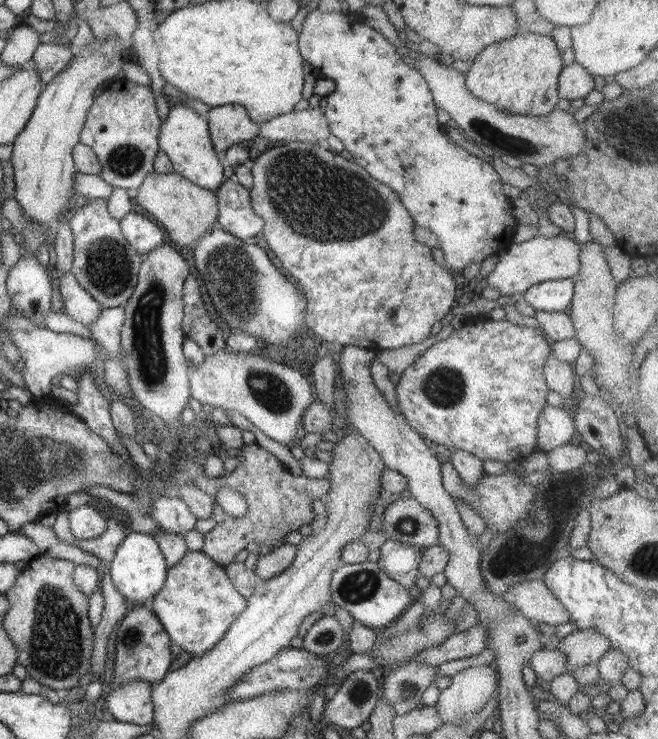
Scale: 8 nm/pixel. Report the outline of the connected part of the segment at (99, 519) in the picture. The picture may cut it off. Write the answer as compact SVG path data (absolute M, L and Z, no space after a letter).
M87 505L68 511L67 520L70 533L77 540L97 538L105 534L105 527L107 527L107 520Z

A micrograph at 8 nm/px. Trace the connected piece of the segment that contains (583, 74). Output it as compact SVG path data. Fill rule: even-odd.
M575 62L564 65L558 78L558 98L569 101L585 99L593 90L595 82L580 64Z

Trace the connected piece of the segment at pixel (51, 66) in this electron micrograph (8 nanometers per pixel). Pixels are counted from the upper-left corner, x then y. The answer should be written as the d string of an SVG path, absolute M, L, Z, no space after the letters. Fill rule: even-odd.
M40 43L33 51L30 62L37 71L42 84L46 86L51 78L60 74L63 67L75 57L75 49L69 45L63 46L53 43Z

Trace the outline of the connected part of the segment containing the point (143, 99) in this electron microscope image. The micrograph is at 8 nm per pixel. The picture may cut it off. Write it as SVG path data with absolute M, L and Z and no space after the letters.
M125 78L112 80L100 96L92 99L85 122L79 132L79 143L88 146L99 161L99 177L113 188L134 188L150 173L158 151L157 130L161 118L150 88Z

